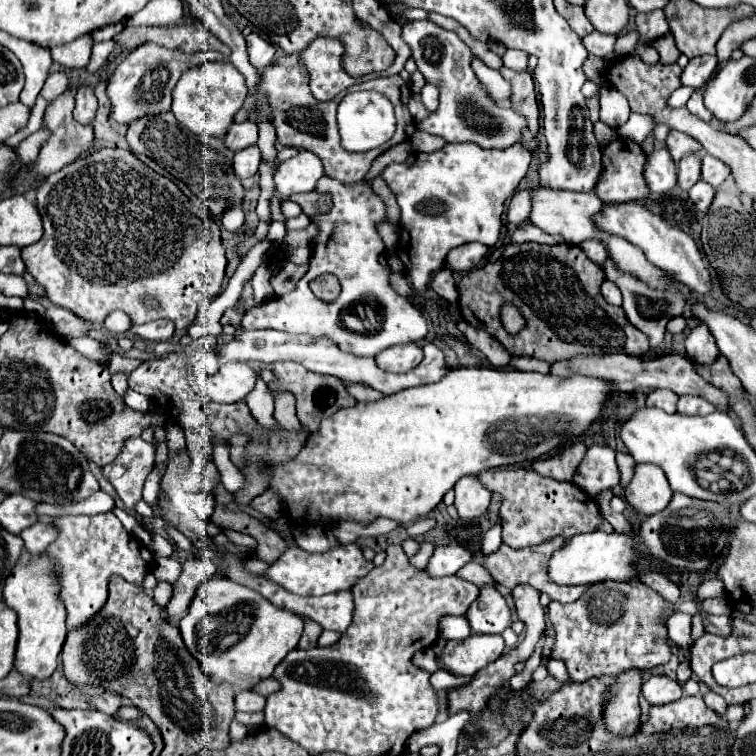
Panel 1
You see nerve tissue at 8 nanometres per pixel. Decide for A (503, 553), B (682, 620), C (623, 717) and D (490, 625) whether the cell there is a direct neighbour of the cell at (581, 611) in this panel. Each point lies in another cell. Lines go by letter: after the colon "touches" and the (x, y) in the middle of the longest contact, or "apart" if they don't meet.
A: touches (575, 601)
B: touches (666, 623)
C: touches (626, 669)
D: apart

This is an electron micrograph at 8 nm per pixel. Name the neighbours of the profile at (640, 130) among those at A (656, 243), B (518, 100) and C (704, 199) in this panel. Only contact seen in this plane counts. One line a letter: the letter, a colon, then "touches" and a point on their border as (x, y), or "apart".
A: apart
B: apart
C: apart

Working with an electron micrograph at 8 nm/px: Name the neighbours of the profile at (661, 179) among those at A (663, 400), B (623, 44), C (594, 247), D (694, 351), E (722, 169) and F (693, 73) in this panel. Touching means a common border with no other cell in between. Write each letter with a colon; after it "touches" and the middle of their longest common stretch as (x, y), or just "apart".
A: apart
B: apart
C: apart
D: apart
E: apart
F: apart

